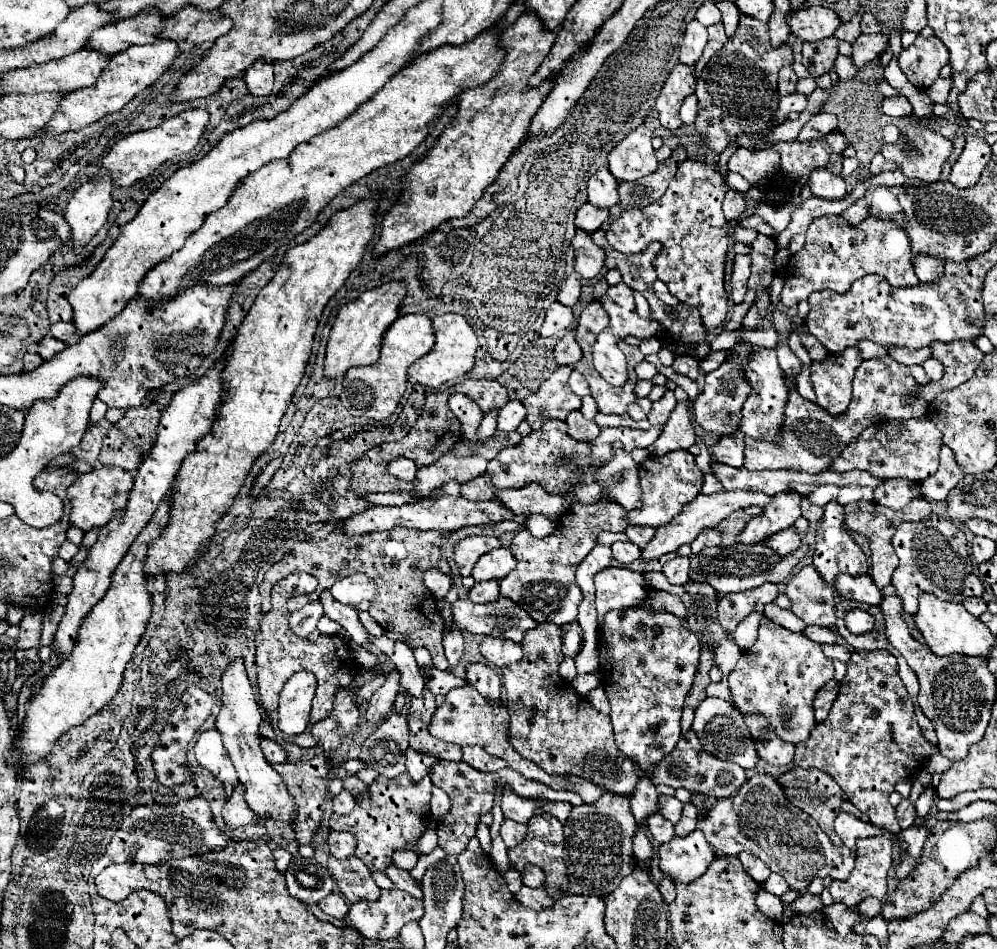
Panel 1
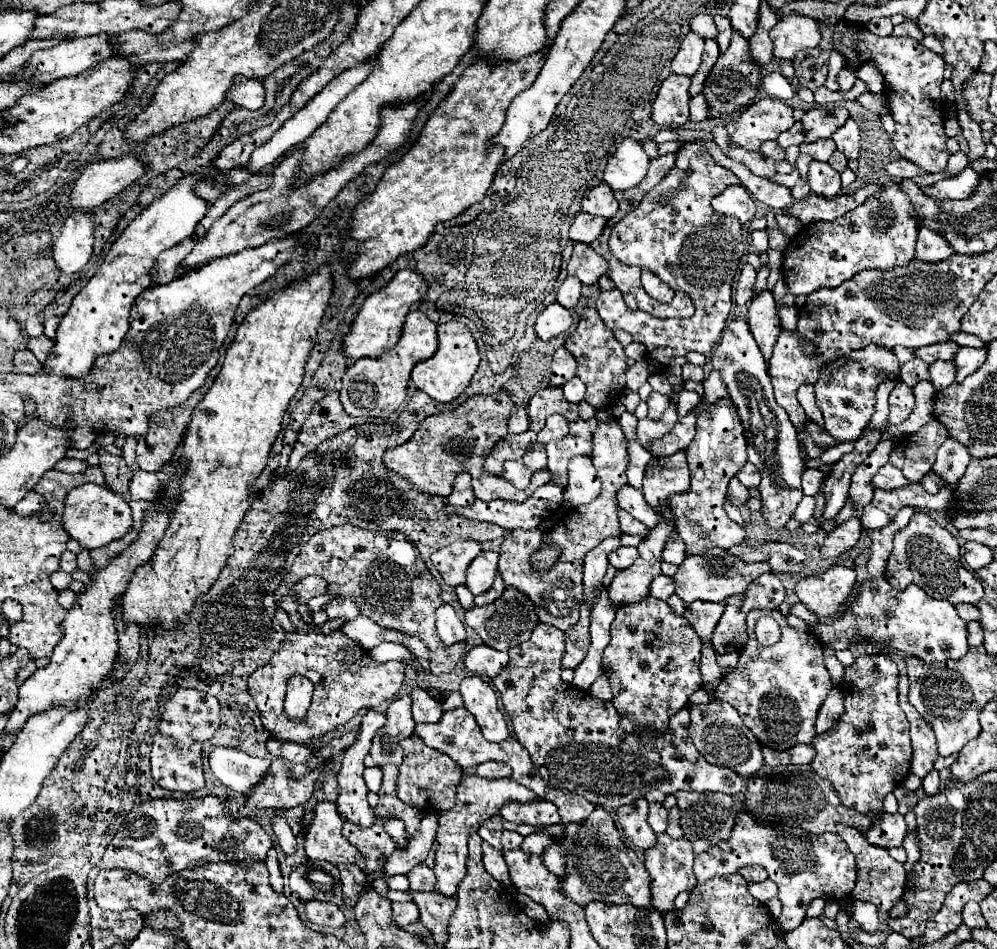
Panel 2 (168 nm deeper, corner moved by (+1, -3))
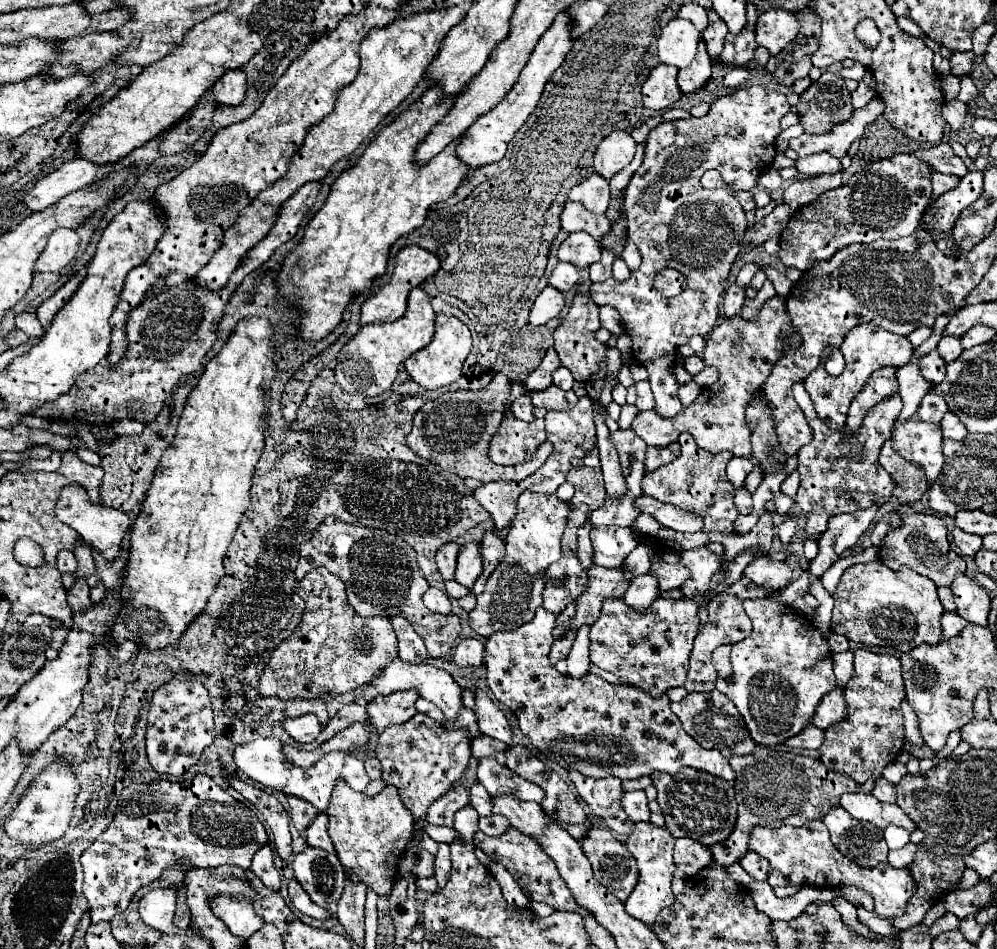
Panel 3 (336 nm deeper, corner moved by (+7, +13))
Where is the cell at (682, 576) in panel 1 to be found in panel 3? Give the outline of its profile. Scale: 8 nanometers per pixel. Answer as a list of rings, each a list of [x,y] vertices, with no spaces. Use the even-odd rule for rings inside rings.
[[[643,574],[629,584],[623,602],[637,612],[647,612],[657,596],[659,596],[659,588],[655,588],[655,578],[651,574]]]

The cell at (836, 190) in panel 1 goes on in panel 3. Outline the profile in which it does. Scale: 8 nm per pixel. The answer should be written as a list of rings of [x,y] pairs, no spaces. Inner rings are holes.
[[[819,152],[819,154],[811,154],[807,158],[799,158],[797,170],[805,176],[819,176],[819,174],[835,174],[835,172],[843,170],[843,166],[829,152]]]

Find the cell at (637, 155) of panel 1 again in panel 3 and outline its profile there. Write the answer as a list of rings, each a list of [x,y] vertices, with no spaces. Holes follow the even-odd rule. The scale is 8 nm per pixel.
[[[611,132],[607,138],[603,138],[595,152],[595,172],[601,174],[605,180],[611,180],[633,160],[635,146],[635,140],[627,132]]]

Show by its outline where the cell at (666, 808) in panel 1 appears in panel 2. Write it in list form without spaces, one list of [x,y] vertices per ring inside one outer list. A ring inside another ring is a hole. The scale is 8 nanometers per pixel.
[[[651,802],[649,804],[649,826],[653,828],[653,832],[657,834],[665,832],[667,822],[669,822],[669,810],[661,802]]]

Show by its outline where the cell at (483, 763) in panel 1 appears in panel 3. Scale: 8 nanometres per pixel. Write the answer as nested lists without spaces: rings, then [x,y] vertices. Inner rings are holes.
[[[477,736],[473,738],[473,744],[471,744],[471,750],[473,750],[473,756],[477,760],[481,758],[487,758],[487,756],[493,756],[499,764],[507,764],[507,758],[505,758],[505,750],[507,750],[507,744],[491,738],[491,736]]]

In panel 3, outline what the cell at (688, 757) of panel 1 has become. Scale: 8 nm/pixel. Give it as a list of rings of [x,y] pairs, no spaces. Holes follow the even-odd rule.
[[[537,608],[535,618],[513,632],[495,632],[485,644],[485,664],[487,664],[487,684],[495,698],[503,702],[509,710],[515,712],[521,732],[533,742],[533,746],[549,760],[555,760],[561,766],[571,766],[591,778],[615,776],[621,780],[649,776],[655,770],[675,774],[683,766],[705,770],[713,776],[719,776],[727,782],[735,780],[735,772],[729,766],[729,760],[715,750],[705,750],[699,746],[679,724],[679,718],[671,712],[671,700],[667,694],[653,698],[651,694],[625,684],[609,684],[607,680],[585,674],[583,678],[561,676],[549,664],[549,648],[553,644],[553,626],[555,614],[545,608]]]

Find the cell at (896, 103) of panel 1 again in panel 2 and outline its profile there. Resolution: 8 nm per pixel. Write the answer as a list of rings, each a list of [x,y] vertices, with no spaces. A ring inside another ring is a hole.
[[[879,92],[879,94],[861,94],[857,98],[865,108],[869,108],[871,112],[875,112],[877,116],[885,116],[889,114],[889,98],[885,96],[885,92]]]

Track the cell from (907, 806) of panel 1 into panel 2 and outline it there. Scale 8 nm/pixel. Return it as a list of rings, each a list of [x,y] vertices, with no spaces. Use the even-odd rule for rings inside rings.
[[[899,812],[883,814],[883,818],[865,834],[865,838],[869,838],[869,842],[877,846],[891,848],[891,846],[901,846],[905,832],[907,832],[907,824]]]

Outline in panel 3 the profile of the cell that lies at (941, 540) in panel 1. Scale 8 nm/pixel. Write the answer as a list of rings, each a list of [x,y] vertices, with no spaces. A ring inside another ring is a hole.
[[[907,504],[899,506],[897,514],[903,518],[903,526],[897,530],[891,530],[885,536],[883,544],[879,546],[879,560],[885,566],[893,570],[899,570],[901,566],[909,566],[913,572],[929,578],[937,586],[949,586],[957,574],[965,572],[965,560],[949,546],[947,528],[945,528],[943,518],[915,512]]]

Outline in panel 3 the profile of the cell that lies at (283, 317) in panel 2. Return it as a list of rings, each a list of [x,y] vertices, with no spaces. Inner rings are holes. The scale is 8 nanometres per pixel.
[[[245,320],[239,324],[221,352],[209,360],[197,386],[189,394],[177,436],[163,454],[151,488],[141,504],[141,512],[131,528],[127,576],[121,588],[123,604],[111,626],[111,638],[117,644],[131,640],[145,650],[163,650],[165,646],[175,644],[163,640],[179,640],[183,636],[187,626],[207,606],[217,582],[225,576],[223,556],[243,512],[251,504],[251,476],[263,450],[265,396],[275,376],[273,350],[269,346],[273,332],[277,332],[277,328],[273,328],[269,320]]]

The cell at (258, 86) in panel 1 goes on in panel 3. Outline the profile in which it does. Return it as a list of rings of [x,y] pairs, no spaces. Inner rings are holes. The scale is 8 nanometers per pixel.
[[[227,70],[213,86],[215,100],[219,104],[237,106],[245,98],[245,74],[243,70]]]

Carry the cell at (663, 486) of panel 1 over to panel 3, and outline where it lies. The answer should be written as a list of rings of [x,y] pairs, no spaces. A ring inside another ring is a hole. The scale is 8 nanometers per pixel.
[[[679,442],[669,444],[667,448],[647,448],[647,458],[645,458],[645,470],[651,472],[655,468],[661,468],[669,462],[673,462],[679,456]]]

